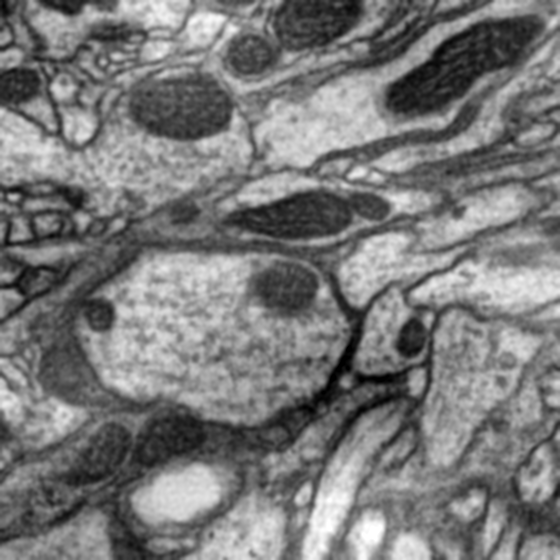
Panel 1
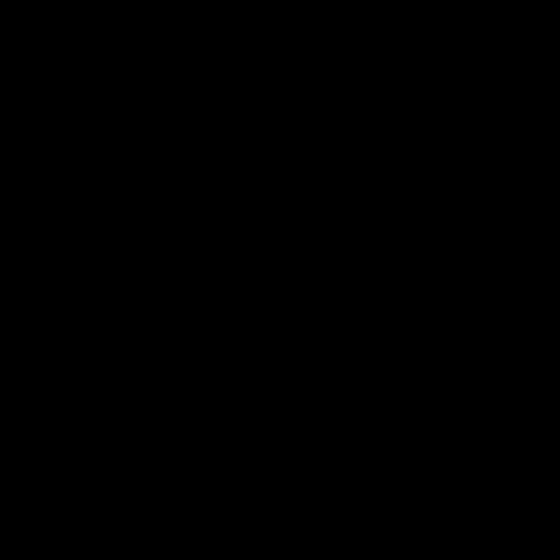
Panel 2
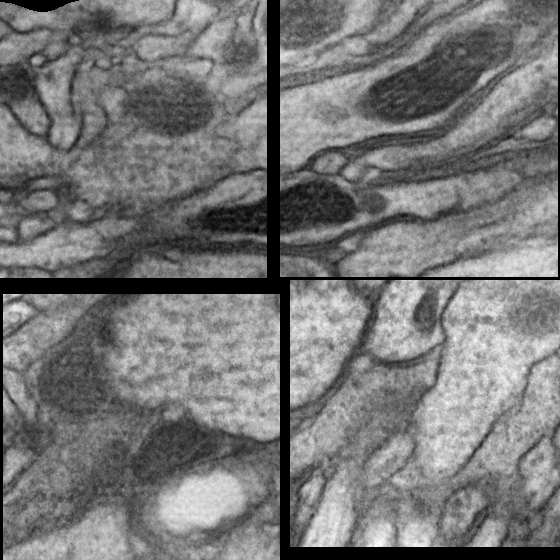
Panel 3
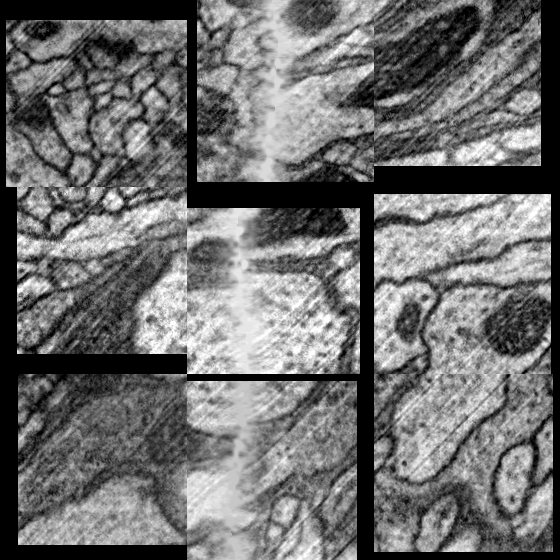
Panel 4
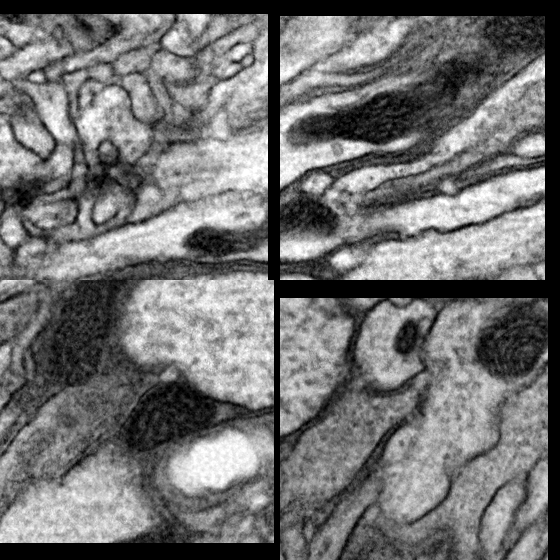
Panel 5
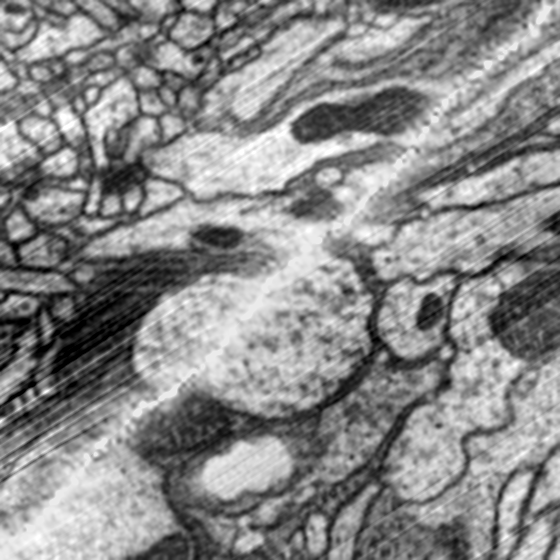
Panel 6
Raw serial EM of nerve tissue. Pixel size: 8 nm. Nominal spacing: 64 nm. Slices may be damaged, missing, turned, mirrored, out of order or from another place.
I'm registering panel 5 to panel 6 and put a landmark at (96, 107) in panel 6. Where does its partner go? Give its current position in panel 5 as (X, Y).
(89, 115)

